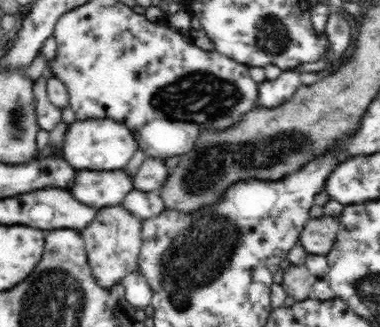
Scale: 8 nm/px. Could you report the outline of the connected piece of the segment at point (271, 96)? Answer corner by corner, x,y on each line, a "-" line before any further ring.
282,72
274,82
262,82
258,94
259,107
276,109
292,99
292,94
302,86
299,72

